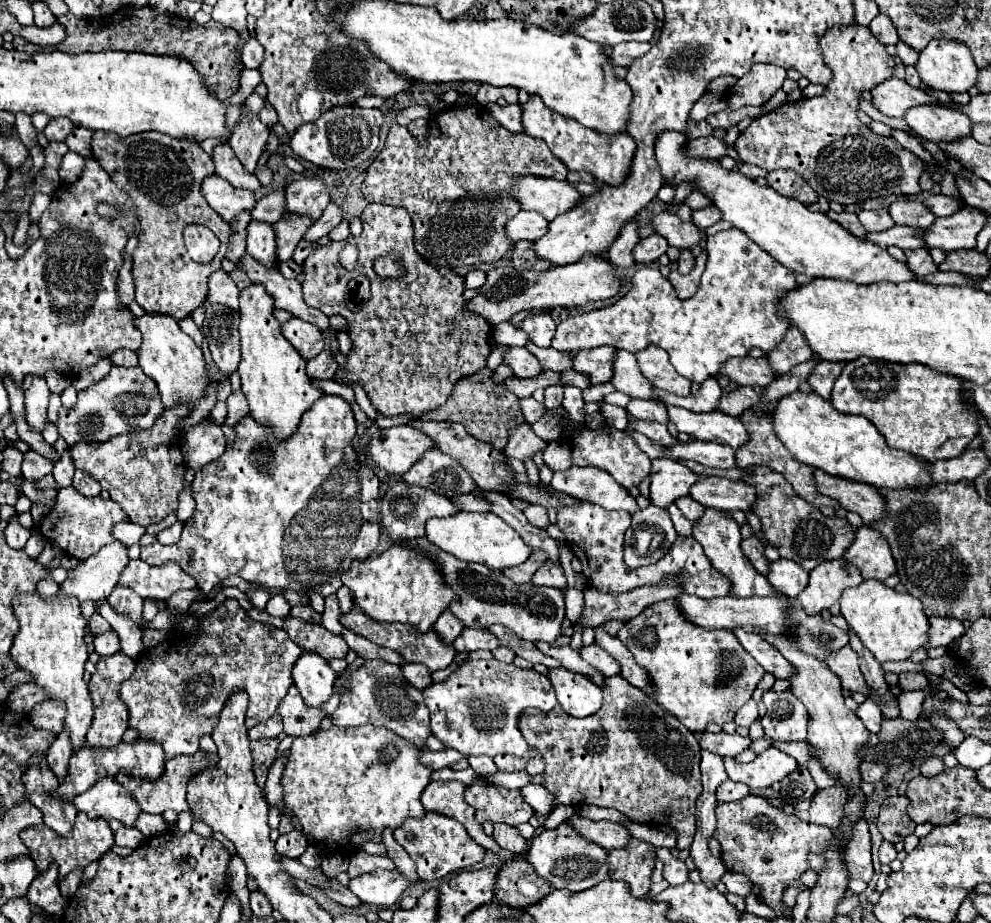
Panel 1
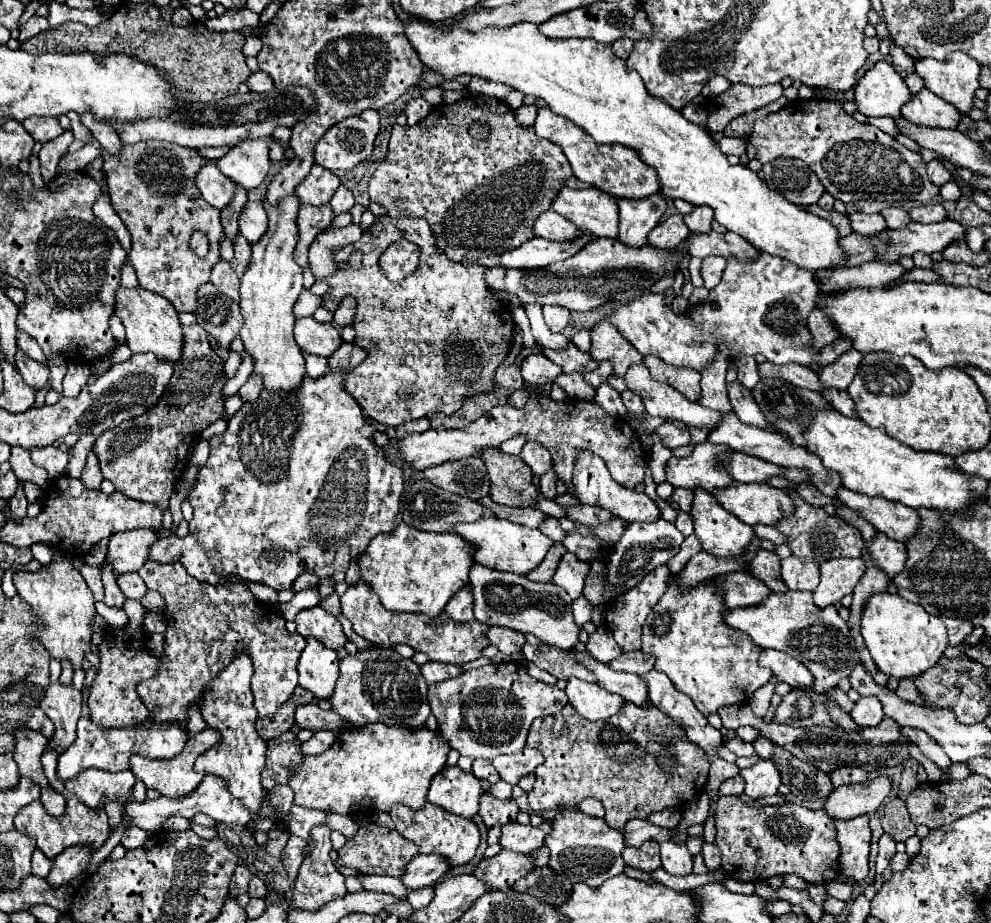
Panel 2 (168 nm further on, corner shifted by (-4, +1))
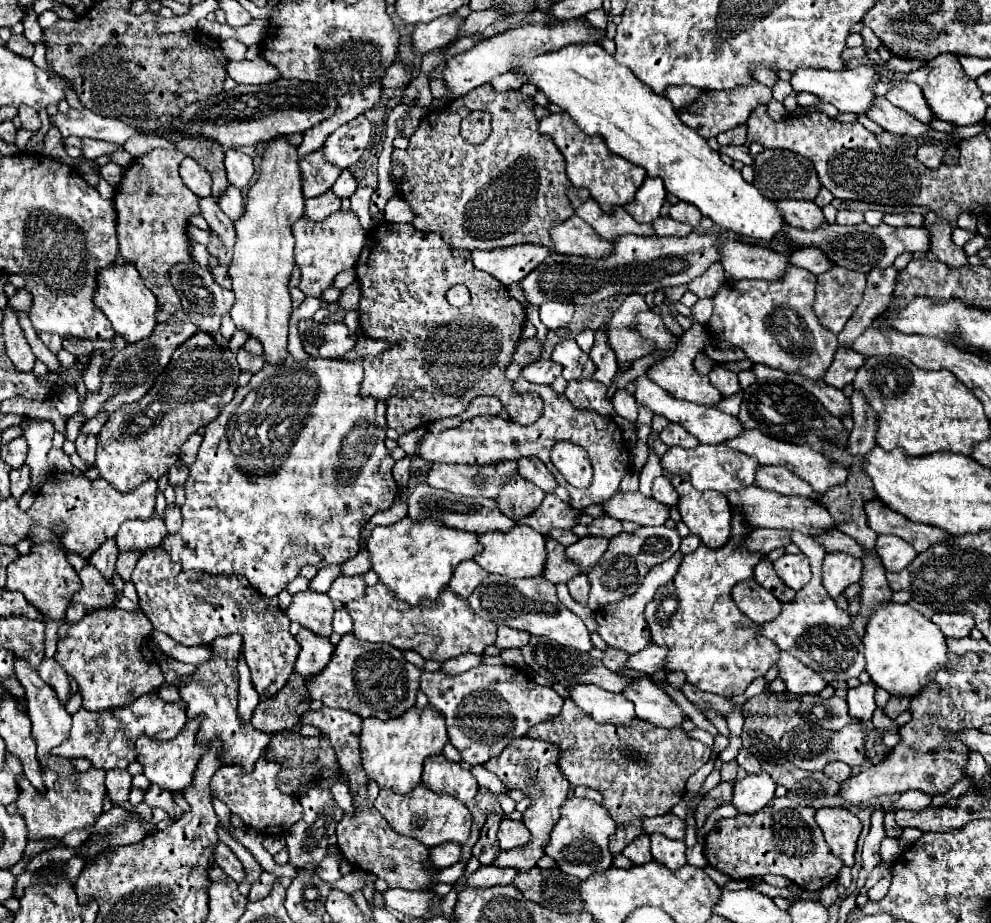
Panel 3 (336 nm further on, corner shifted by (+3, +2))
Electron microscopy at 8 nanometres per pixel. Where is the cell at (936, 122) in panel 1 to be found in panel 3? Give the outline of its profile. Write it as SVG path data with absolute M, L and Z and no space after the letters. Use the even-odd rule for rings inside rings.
M900 82L896 84L888 94L886 98L902 108L904 112L908 112L910 116L914 116L916 120L924 122L924 124L930 124L934 120L932 116L932 110L928 108L928 102L924 100L924 94L920 92L920 88L916 88L916 84L912 82Z

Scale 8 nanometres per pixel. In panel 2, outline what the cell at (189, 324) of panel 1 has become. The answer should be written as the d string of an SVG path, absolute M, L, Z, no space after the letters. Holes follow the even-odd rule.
M201 325L183 327L183 355L175 363L175 373L159 401L147 413L127 419L123 425L107 429L107 433L97 437L93 451L101 461L105 479L109 479L119 493L165 509L177 479L185 471L191 439L197 439L211 423L225 419L225 383L223 361L211 349L205 329L201 329Z

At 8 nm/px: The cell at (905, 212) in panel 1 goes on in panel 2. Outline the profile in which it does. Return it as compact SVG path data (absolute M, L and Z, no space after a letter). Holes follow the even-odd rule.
M887 207L887 209L881 211L881 215L883 215L889 229L901 229L903 225L911 223L909 213L905 209L901 209L901 207Z

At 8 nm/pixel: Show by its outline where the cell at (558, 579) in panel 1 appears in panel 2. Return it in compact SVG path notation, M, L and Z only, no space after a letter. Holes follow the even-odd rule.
M565 553L561 563L559 563L559 569L553 577L553 583L563 587L573 599L577 599L583 591L583 581L589 573L589 563L585 561L579 561L573 553Z

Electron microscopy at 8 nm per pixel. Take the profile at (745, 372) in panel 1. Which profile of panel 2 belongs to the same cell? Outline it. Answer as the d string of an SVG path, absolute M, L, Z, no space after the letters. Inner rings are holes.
M761 363L759 365L759 373L761 377L775 377L775 379L783 379L783 381L789 381L797 387L805 387L805 389L811 389L811 391L823 391L825 387L821 385L819 381L819 375L817 371L813 369L807 369L807 367L801 367L801 365L795 365L795 363L789 363L789 365L775 365L775 363Z

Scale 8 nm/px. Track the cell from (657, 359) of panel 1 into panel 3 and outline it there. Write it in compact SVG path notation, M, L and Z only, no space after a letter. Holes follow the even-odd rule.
M694 322L692 328L688 328L682 334L682 338L678 340L676 352L672 356L666 356L664 360L656 362L654 366L650 366L648 372L646 372L646 376L652 382L656 382L658 386L662 386L666 392L670 392L674 398L688 400L688 402L696 402L696 404L704 404L704 406L714 406L722 398L722 394L710 384L708 378L698 376L696 370L694 370L694 366L692 366L696 352L704 350L704 344L706 344L706 330L704 330L704 326L700 322Z

